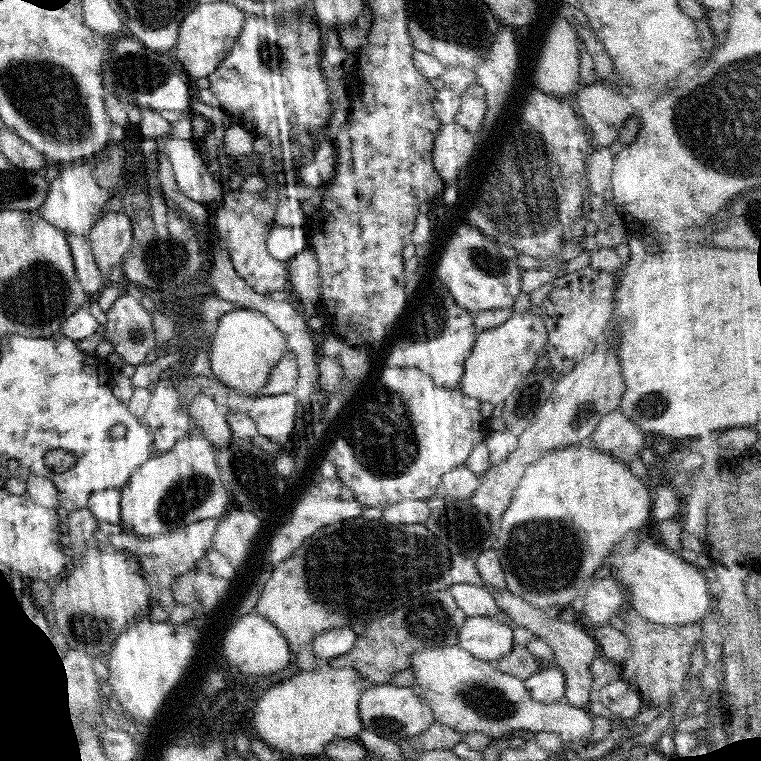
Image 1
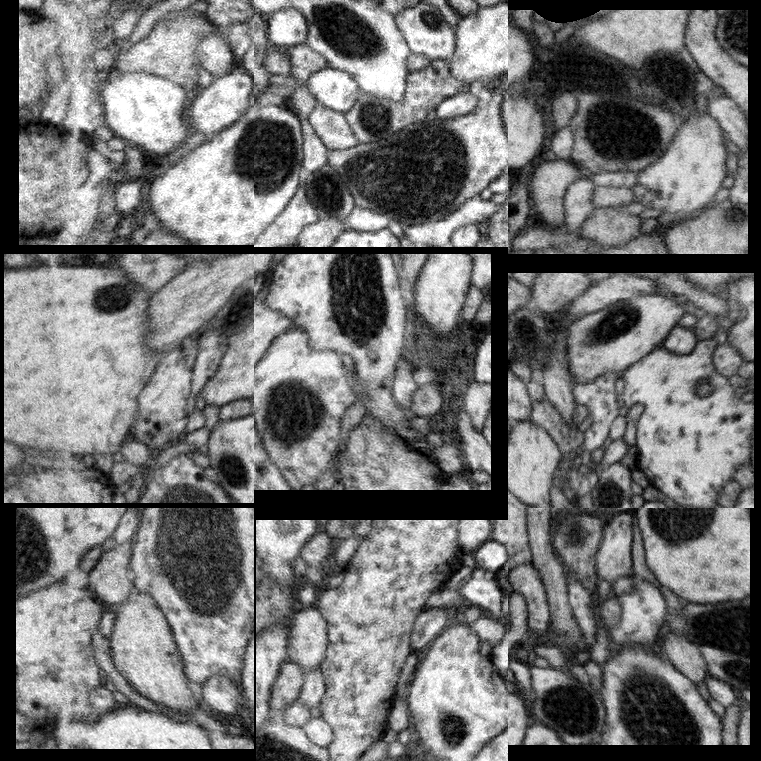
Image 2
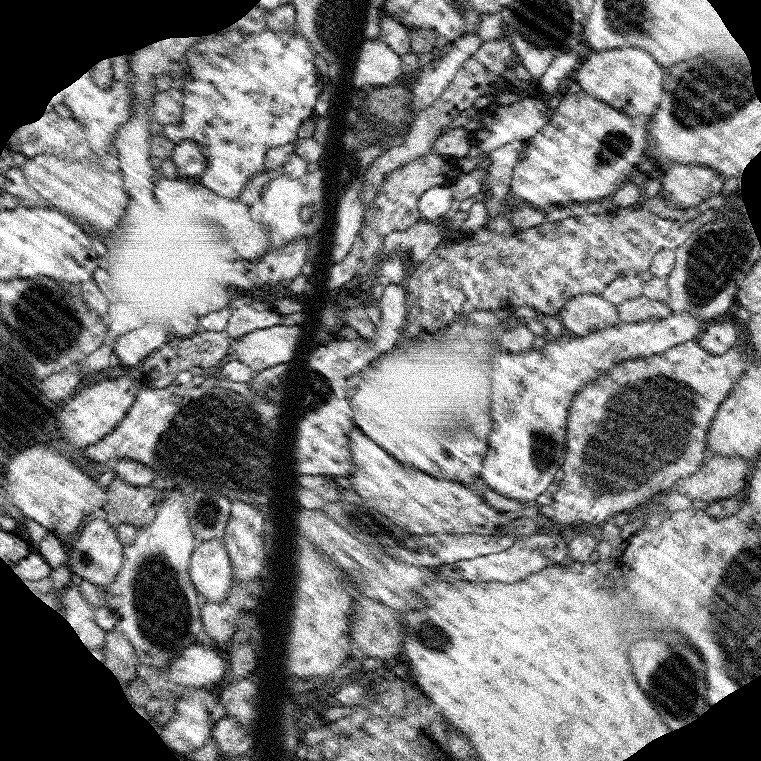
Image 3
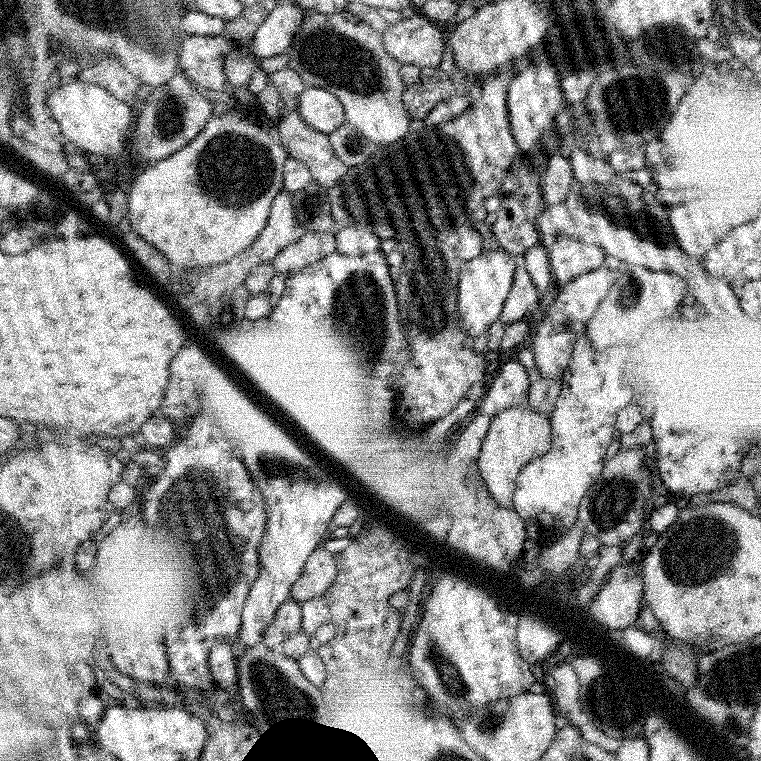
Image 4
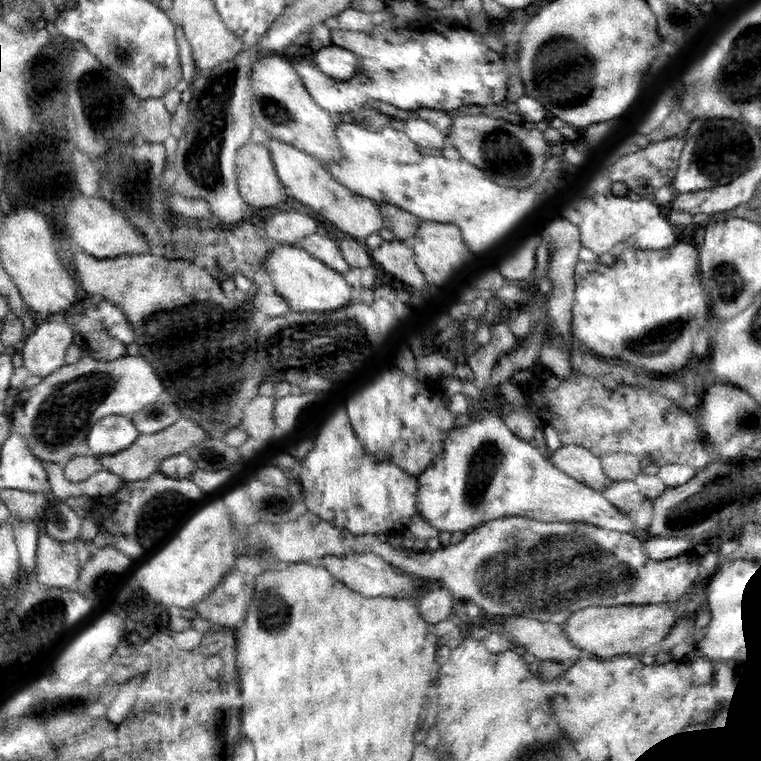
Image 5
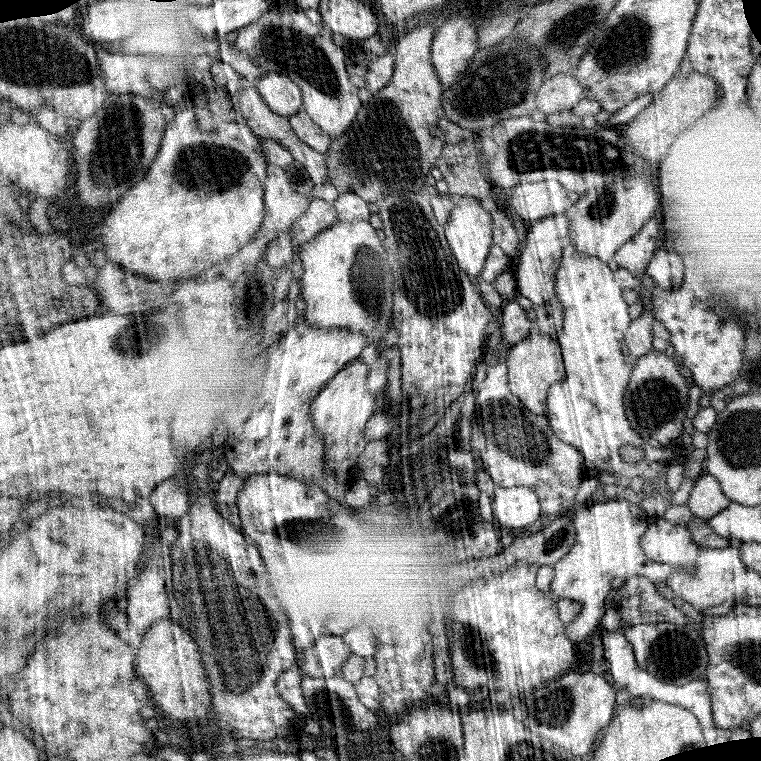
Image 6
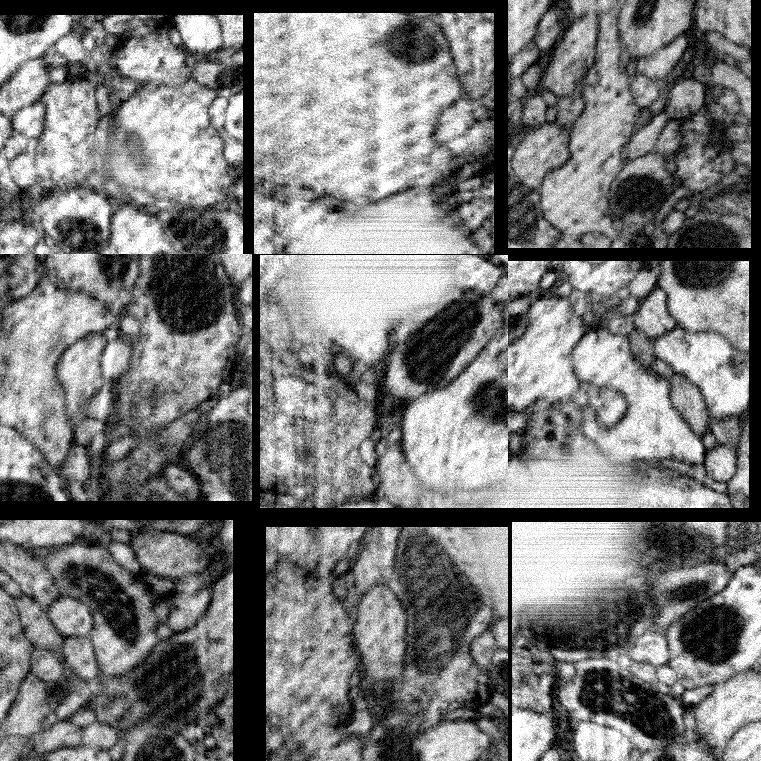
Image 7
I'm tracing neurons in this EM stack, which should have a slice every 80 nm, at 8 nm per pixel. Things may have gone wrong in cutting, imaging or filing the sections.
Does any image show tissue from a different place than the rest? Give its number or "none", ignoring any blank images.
none

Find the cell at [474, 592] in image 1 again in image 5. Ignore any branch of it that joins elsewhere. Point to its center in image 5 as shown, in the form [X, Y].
[139, 460]

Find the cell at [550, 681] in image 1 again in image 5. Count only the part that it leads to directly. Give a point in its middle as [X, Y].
[18, 469]

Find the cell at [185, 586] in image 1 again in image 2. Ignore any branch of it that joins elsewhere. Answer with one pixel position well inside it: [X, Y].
[611, 227]

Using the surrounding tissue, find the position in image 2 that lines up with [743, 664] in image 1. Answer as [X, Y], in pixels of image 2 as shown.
[87, 34]

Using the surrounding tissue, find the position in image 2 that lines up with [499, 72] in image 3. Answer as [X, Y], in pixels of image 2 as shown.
[556, 644]

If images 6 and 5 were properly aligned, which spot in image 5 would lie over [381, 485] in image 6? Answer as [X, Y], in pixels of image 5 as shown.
[452, 377]

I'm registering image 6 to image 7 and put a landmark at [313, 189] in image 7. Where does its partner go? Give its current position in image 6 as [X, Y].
[101, 489]

